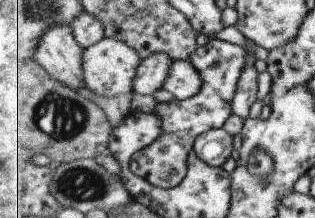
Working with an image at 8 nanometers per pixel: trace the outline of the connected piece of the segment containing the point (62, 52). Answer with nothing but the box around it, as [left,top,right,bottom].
[34,25,87,91]

